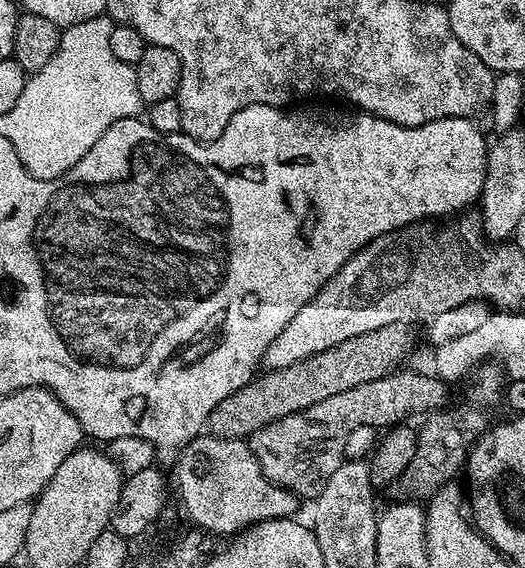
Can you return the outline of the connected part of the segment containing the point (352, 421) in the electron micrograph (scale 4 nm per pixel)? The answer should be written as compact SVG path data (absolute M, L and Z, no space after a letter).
M398 368L382 379L359 384L303 411L264 424L248 441L267 480L298 495L299 499L313 500L324 484L328 484L328 476L332 476L346 458L346 441L356 428L390 428L409 419L406 418L409 414L426 416L447 405L446 397L451 390L447 383L430 372L417 374L414 370L404 369Z

